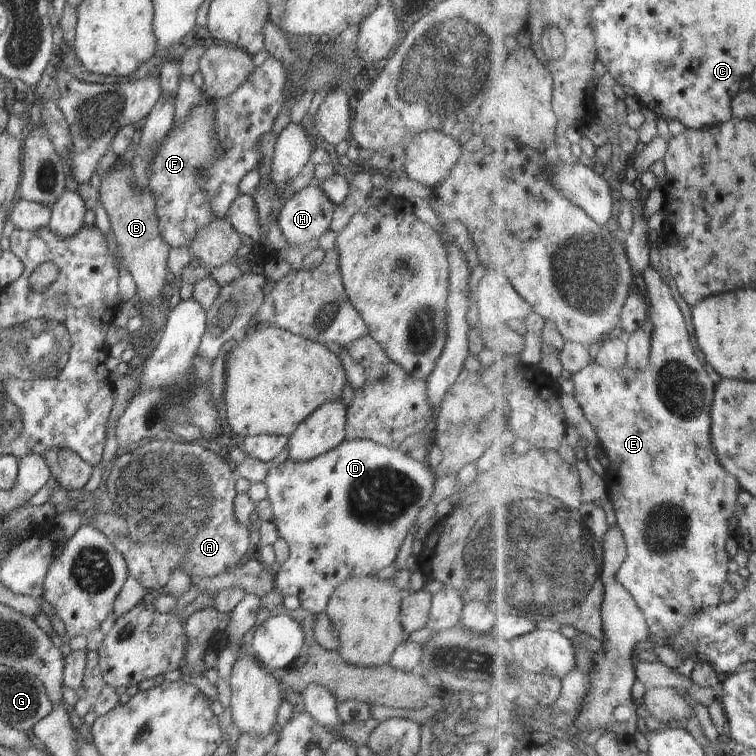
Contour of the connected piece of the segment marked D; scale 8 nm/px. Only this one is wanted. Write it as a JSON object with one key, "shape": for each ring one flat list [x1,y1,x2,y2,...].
{"shape":[[356,439,354,441,341,442,336,448,329,450,326,454,318,456,308,462,294,462,290,458,280,464,269,463,266,478,264,479,265,488,267,489,267,498,270,501,273,512,273,523,278,530,278,536,284,538,289,546,288,559,280,565,280,569,274,575,275,588,279,589,283,597,297,596,300,600,300,607,310,611,312,614,324,613,328,600,334,592,334,588,338,588,344,580,352,578,352,576,372,576,376,575,382,568,388,568,394,564,396,555,398,554,401,544,406,538,406,534,412,526,416,524,416,519,423,506,428,504,434,492,434,482,436,476,434,470,427,463,418,462,410,455,404,454,399,448,391,449,382,446,377,442,369,439]]}

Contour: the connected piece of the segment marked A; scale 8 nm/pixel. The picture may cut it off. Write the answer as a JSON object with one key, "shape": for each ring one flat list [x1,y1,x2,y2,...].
{"shape":[[152,440,121,456,115,456,105,474,101,492,110,498,114,508,107,513,95,511,87,520,96,530,116,543,116,539,128,536,128,552,123,555,128,576,132,576,147,591,161,590,171,574,183,568,188,575,212,578,227,573,227,569,238,565,247,552,254,553,250,545,248,530,238,524,234,516,234,499,237,495,235,482,238,475,228,466,224,455,192,445,182,440]]}

